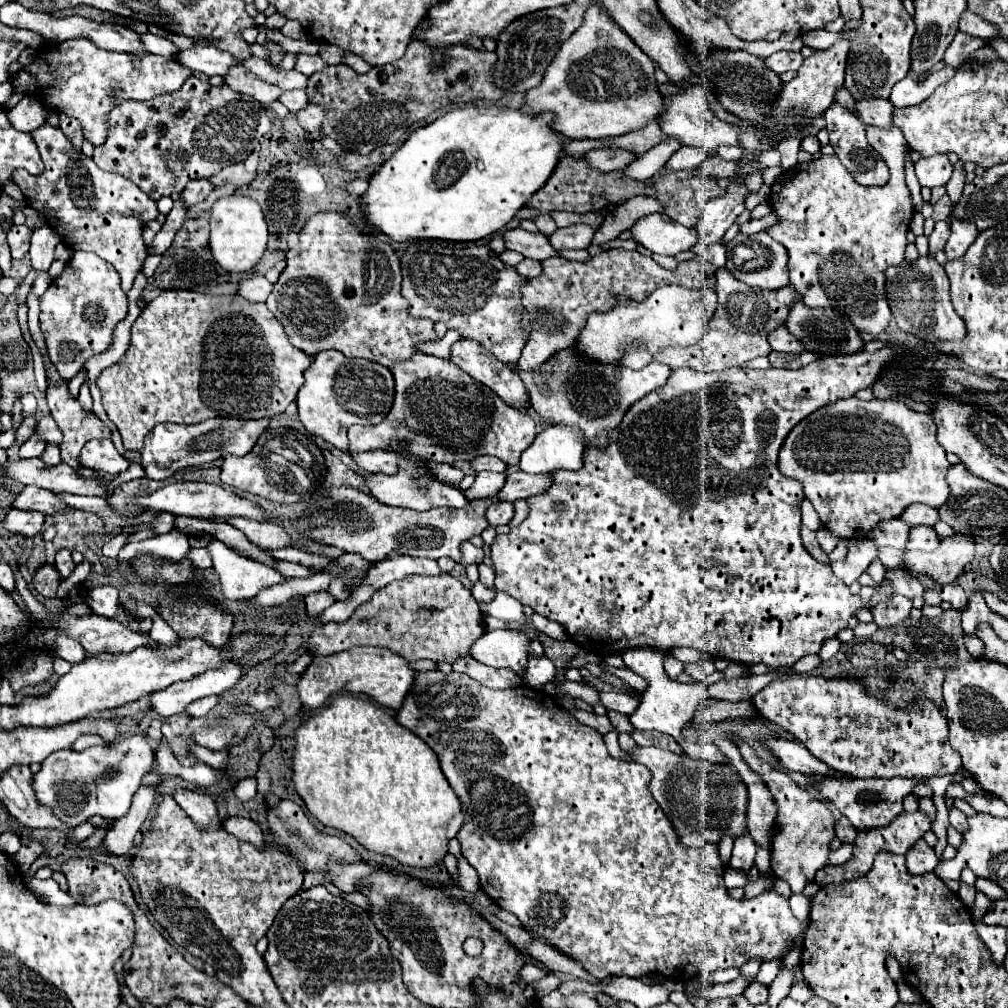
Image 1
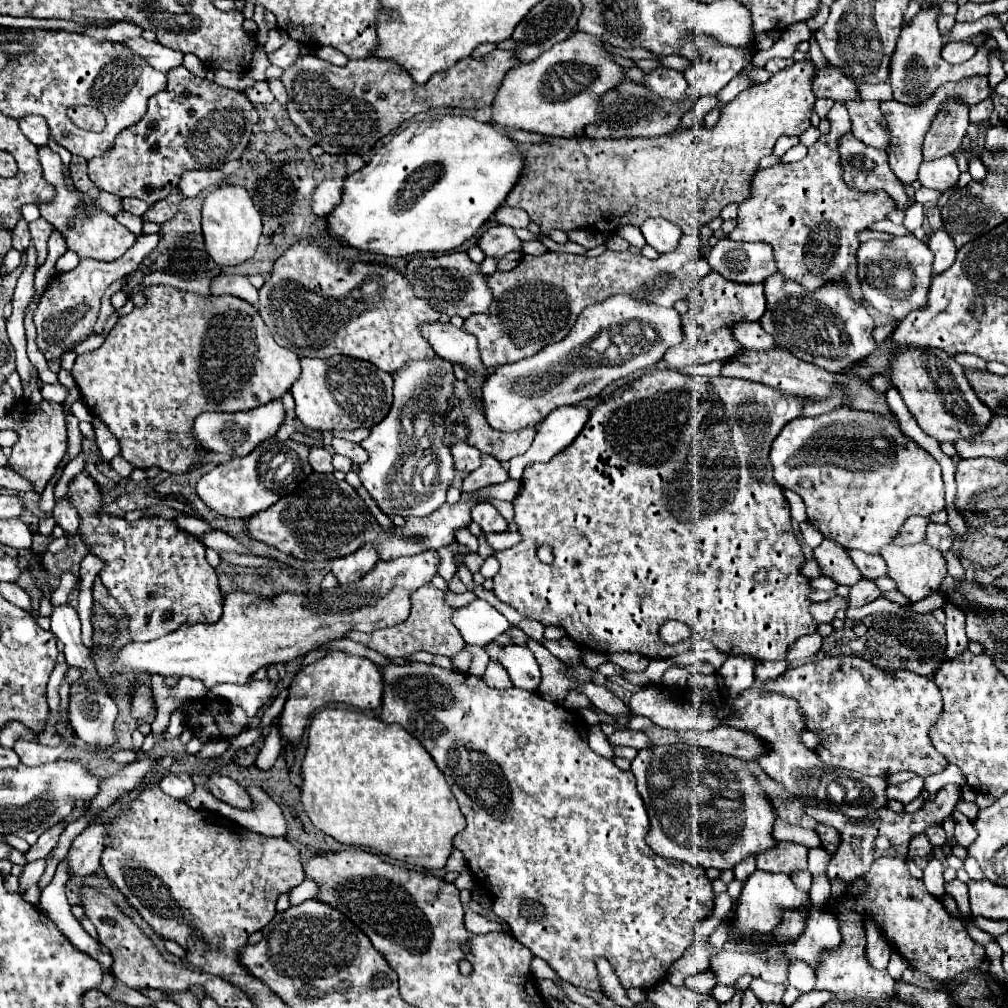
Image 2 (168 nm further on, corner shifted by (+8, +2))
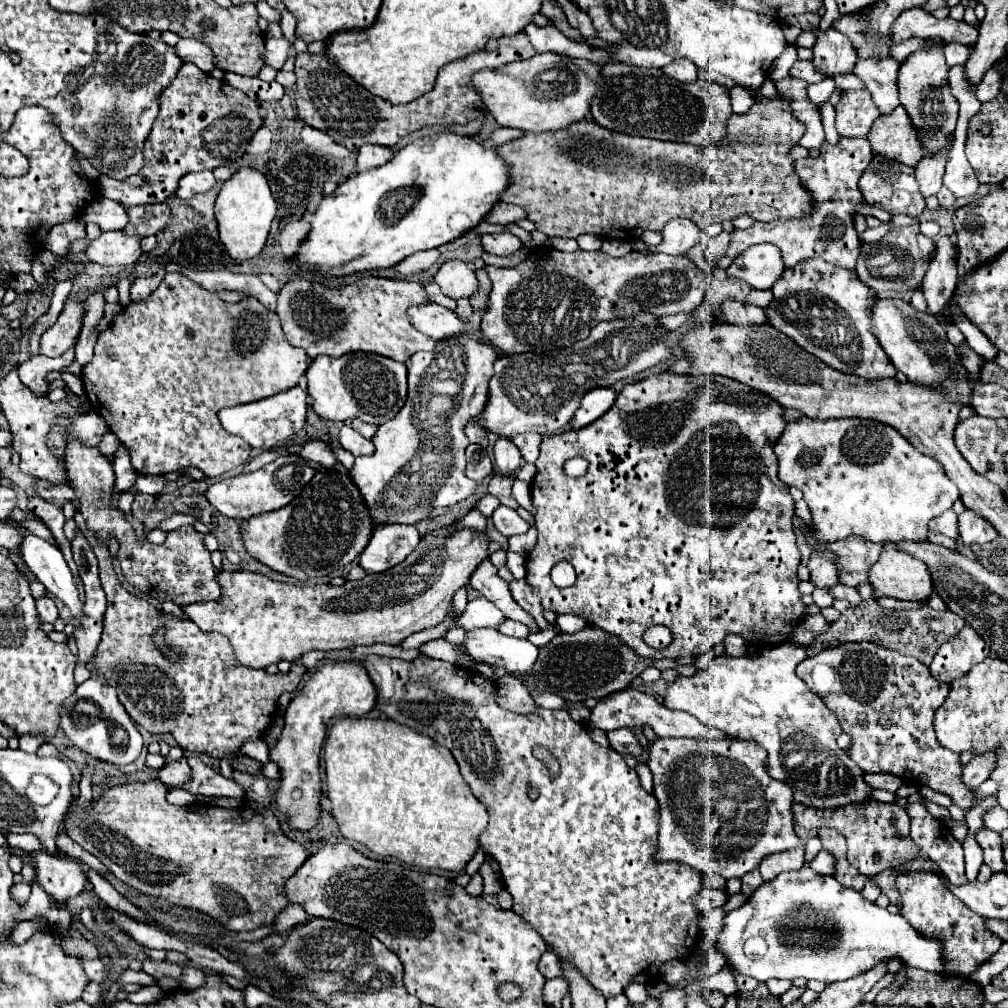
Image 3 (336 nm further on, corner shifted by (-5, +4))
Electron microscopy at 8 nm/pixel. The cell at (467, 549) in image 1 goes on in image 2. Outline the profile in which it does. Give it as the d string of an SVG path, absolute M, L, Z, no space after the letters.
M459 530L457 536L455 536L455 540L457 540L461 546L465 546L469 552L477 552L477 538L475 538L469 530Z

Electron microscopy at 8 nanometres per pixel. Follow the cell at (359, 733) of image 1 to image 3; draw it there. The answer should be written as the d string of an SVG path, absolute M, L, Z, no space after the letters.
M338 718L324 744L324 768L332 816L342 836L366 846L374 854L392 856L418 868L460 872L480 848L478 834L488 826L488 812L470 786L466 786L450 750L428 736L394 720Z

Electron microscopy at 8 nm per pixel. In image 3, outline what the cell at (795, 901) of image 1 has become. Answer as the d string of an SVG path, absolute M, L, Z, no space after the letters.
M802 866L796 872L782 872L772 882L762 884L738 910L732 910L724 918L724 930L716 936L706 936L702 952L722 952L726 966L736 974L752 976L760 982L770 978L806 978L826 984L848 980L872 970L880 962L900 958L906 966L922 968L928 972L944 972L944 950L936 938L926 938L914 930L902 914L892 914L868 902L860 892L840 884L834 876L822 876L810 866Z

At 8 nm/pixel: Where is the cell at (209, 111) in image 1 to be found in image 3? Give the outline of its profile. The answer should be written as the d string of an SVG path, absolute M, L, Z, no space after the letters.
M190 62L182 64L170 86L162 90L158 102L160 112L144 146L144 168L124 182L100 176L98 188L102 196L124 206L164 202L176 194L178 180L184 174L214 170L244 156L250 138L262 126L260 108L252 98Z

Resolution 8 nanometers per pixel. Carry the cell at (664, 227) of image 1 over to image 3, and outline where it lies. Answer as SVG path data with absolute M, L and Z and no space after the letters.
M686 218L670 220L662 230L662 244L658 246L664 254L686 254L692 246L700 242L700 228Z

